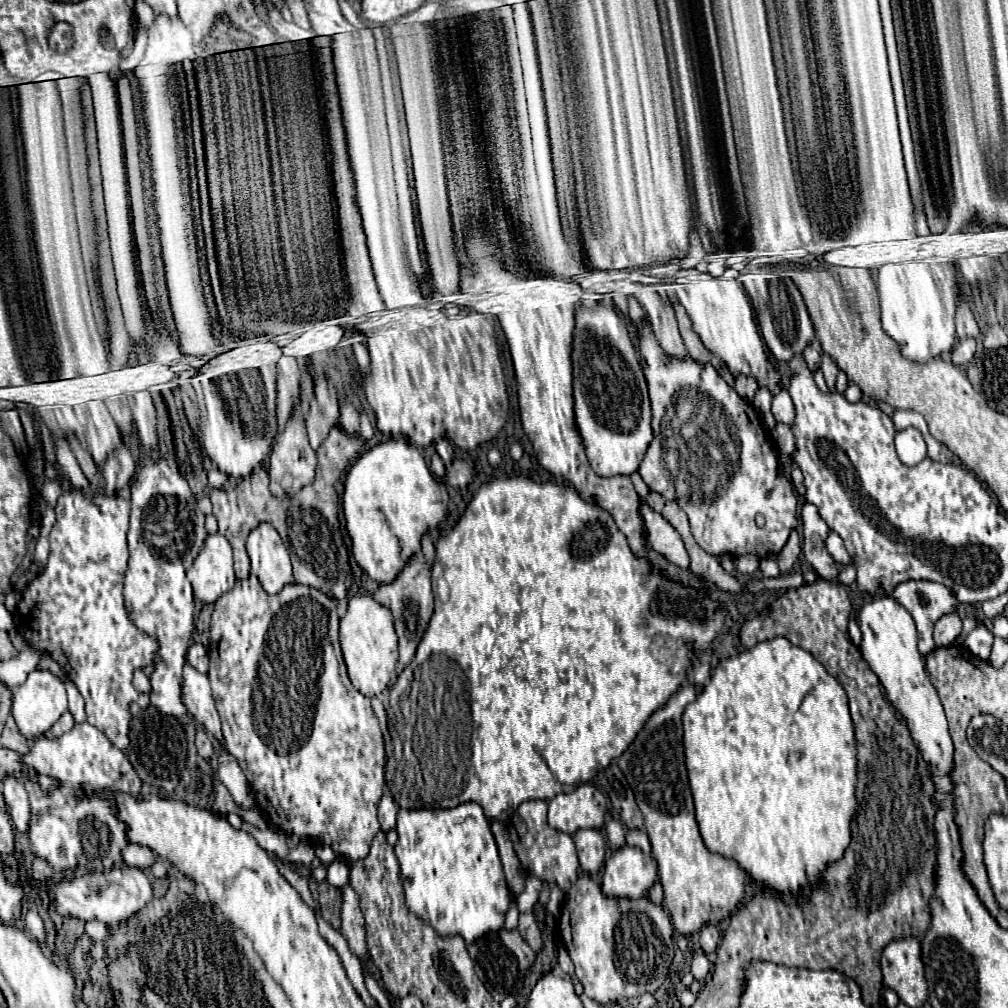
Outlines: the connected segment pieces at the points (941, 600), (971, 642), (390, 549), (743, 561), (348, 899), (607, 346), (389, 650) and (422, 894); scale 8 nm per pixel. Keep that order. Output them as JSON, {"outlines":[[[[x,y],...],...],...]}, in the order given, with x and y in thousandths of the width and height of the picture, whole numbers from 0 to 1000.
{"outlines":[[[[897,576],[885,586],[885,592],[905,610],[911,624],[911,646],[921,650],[929,643],[927,618],[935,610],[948,606],[948,592],[927,576]]],[[[970,620],[966,626],[962,626],[962,630],[958,632],[956,636],[956,642],[960,642],[968,652],[980,656],[982,652],[982,644],[984,644],[984,628],[976,622],[976,620]]],[[[381,438],[363,447],[347,465],[341,479],[341,511],[343,525],[349,533],[349,549],[355,561],[373,578],[389,578],[395,568],[405,561],[407,553],[417,547],[419,531],[437,521],[442,514],[445,492],[440,479],[436,479],[421,459],[421,453],[413,443],[403,438]]],[[[748,551],[732,553],[732,555],[730,555],[730,563],[732,563],[736,568],[748,568],[748,566],[752,566],[752,553],[748,553]]],[[[347,878],[341,882],[341,896],[339,896],[339,920],[337,926],[347,938],[347,943],[363,955],[365,951],[365,938],[363,938],[363,922],[361,922],[361,908],[357,904],[357,892]]],[[[593,303],[589,307],[571,307],[571,324],[567,338],[567,374],[569,374],[569,422],[581,445],[581,453],[593,471],[625,471],[633,465],[643,439],[647,438],[645,426],[645,396],[643,384],[633,360],[629,342],[623,334],[621,322],[607,303]]],[[[351,590],[345,596],[345,606],[337,616],[337,640],[345,672],[349,680],[363,691],[375,691],[389,676],[389,666],[395,654],[395,634],[389,622],[389,610],[365,590]]],[[[458,797],[450,803],[401,803],[395,805],[395,834],[391,838],[399,876],[403,884],[403,898],[405,902],[421,912],[427,914],[431,924],[438,930],[456,928],[460,930],[462,938],[470,932],[486,926],[496,924],[500,920],[502,902],[508,896],[508,886],[502,878],[498,856],[494,850],[494,840],[490,828],[486,824],[486,816],[474,797]]]]}

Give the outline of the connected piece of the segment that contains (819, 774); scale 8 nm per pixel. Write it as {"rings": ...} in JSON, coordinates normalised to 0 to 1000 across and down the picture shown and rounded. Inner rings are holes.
{"rings":[[[778,632],[762,634],[752,638],[750,642],[732,648],[730,652],[722,652],[712,658],[708,670],[698,680],[698,686],[687,695],[677,711],[679,719],[679,747],[681,747],[681,763],[685,773],[685,783],[690,799],[690,814],[694,820],[694,828],[700,840],[706,846],[728,852],[748,876],[760,878],[776,888],[800,884],[812,876],[817,862],[835,852],[839,840],[843,838],[843,816],[849,807],[849,731],[847,717],[841,705],[841,689],[835,680],[821,670],[821,666],[812,658],[802,646],[788,642]]]}

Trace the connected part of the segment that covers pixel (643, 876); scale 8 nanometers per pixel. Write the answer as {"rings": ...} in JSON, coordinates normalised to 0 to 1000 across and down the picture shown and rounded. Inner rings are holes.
{"rings":[[[619,838],[599,858],[597,886],[601,890],[633,892],[643,886],[653,870],[651,854],[631,840]]]}

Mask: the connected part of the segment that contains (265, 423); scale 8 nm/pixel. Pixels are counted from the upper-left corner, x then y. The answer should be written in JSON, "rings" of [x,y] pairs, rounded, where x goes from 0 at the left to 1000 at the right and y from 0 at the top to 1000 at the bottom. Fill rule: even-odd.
{"rings":[[[246,338],[208,356],[190,376],[198,406],[198,432],[212,463],[226,473],[244,473],[270,447],[274,434],[274,358],[280,346],[270,338]]]}

